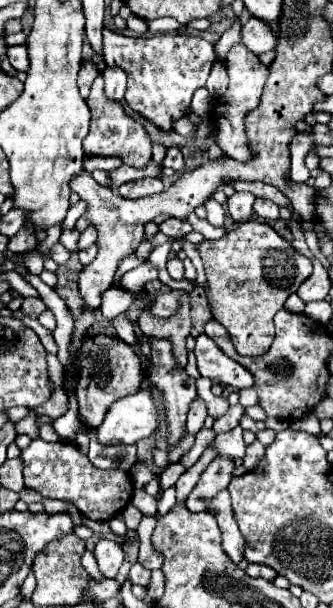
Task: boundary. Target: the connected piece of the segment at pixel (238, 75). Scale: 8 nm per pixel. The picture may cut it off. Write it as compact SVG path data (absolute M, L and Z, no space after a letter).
M242 43L234 45L228 51L226 65L230 69L230 85L228 85L228 91L226 91L226 95L222 99L224 107L214 107L214 113L212 113L212 121L214 121L216 129L218 129L216 143L220 145L220 149L226 155L232 155L232 159L244 163L244 161L248 161L248 159L252 159L253 157L248 137L246 137L246 129L244 129L244 117L252 109L256 109L258 103L260 103L262 87L264 87L264 83L268 79L268 67L264 67L256 55L248 53Z

